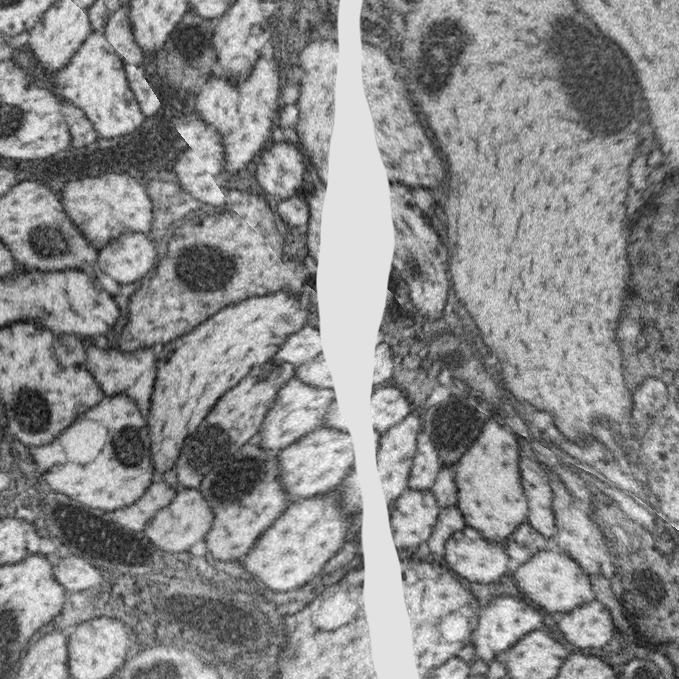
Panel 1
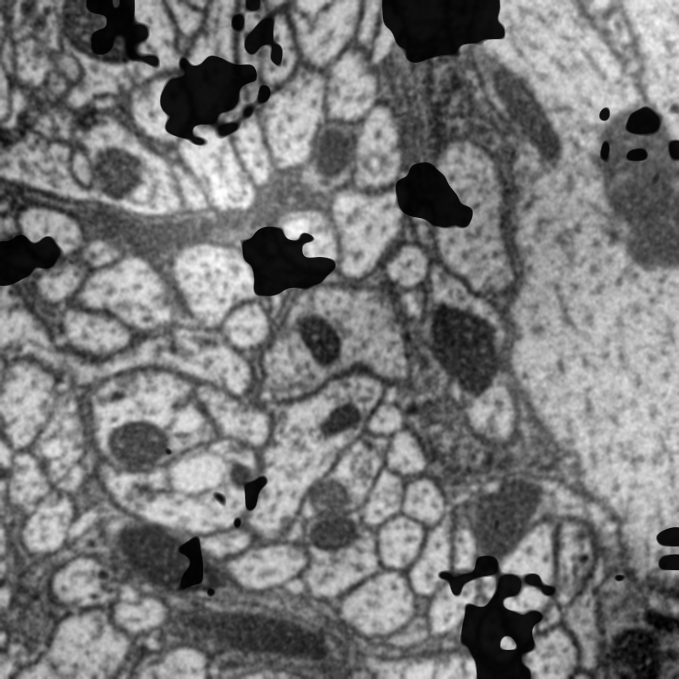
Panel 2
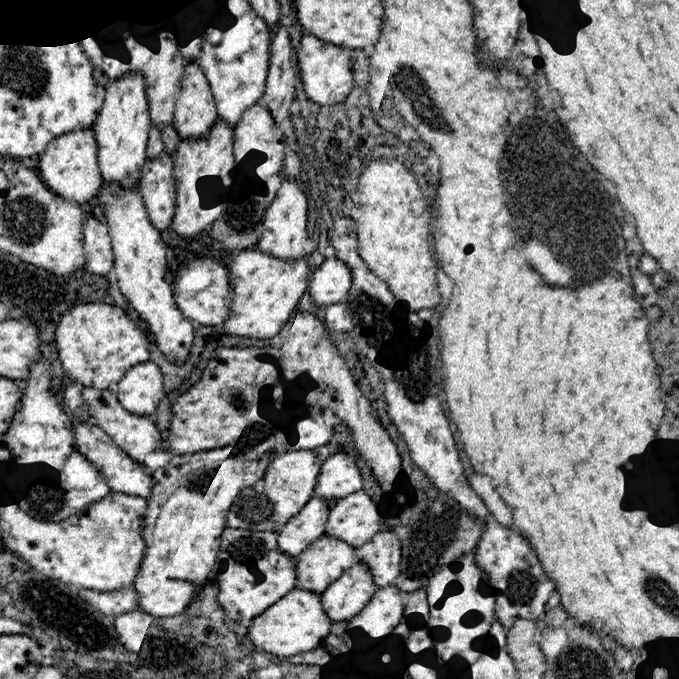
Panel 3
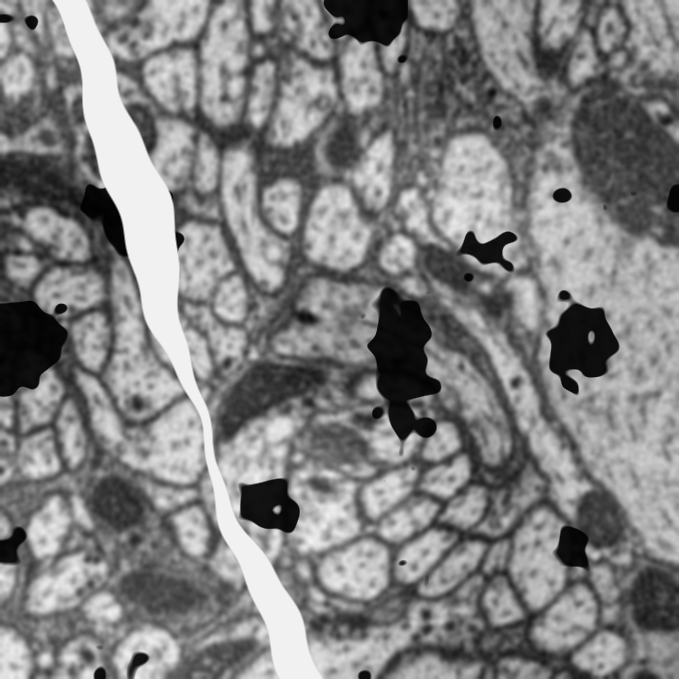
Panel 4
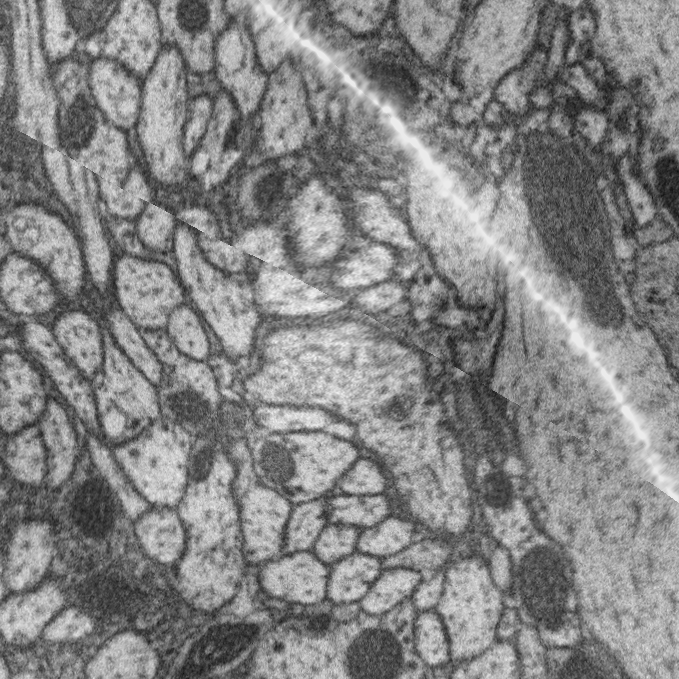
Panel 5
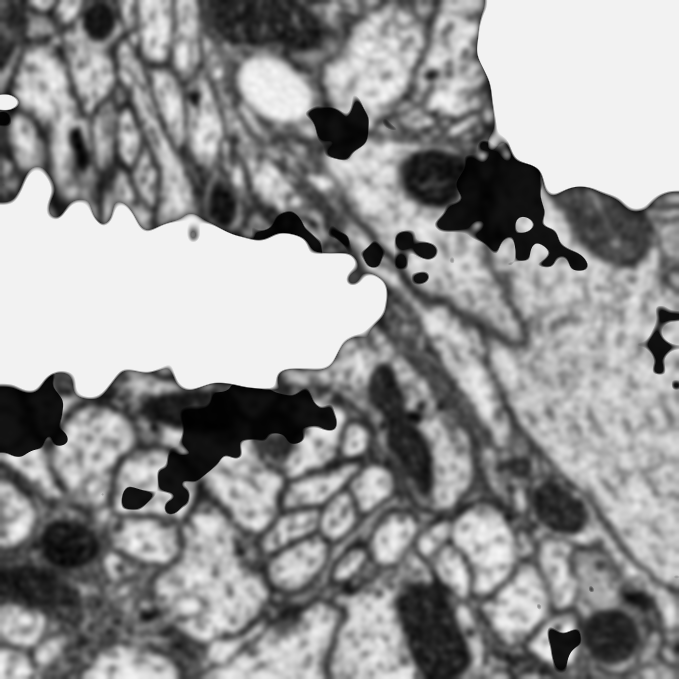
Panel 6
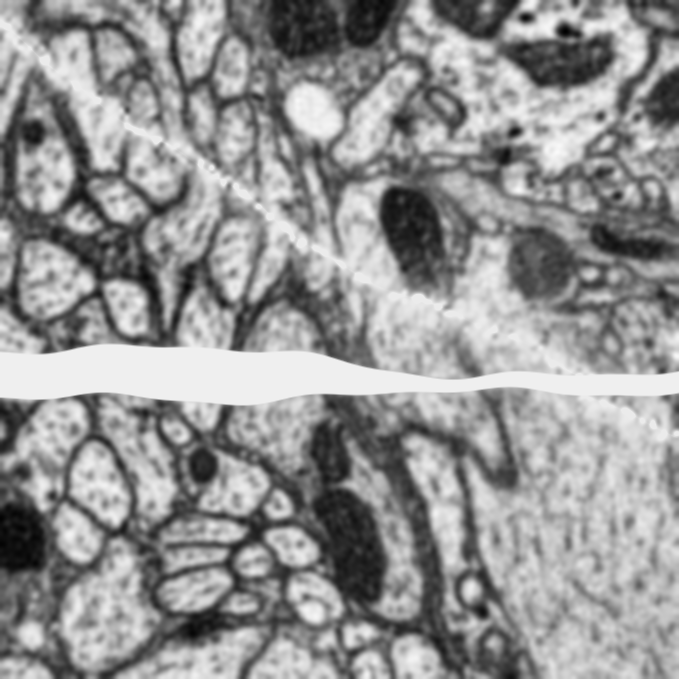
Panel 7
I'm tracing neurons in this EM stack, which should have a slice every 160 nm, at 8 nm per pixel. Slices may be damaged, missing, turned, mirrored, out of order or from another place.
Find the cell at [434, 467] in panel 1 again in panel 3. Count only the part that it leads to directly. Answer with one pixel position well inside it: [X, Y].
[384, 555]

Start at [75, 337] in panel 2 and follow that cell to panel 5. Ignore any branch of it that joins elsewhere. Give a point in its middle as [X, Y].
[79, 334]

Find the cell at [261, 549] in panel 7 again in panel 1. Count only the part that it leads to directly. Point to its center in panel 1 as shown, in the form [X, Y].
[318, 460]

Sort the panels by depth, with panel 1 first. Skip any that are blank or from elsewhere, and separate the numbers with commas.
1, 2, 3, 4, 5, 6, 7

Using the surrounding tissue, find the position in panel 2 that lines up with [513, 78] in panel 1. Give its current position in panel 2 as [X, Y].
[597, 194]

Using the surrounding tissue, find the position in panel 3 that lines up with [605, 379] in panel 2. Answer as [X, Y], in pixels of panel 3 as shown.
[522, 395]

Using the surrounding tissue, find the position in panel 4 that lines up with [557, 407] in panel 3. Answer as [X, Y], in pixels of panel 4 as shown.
[639, 349]

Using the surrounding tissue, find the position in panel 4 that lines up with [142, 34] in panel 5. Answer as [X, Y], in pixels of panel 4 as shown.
[190, 21]

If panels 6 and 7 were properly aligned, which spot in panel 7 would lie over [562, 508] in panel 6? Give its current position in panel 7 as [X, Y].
[499, 644]

